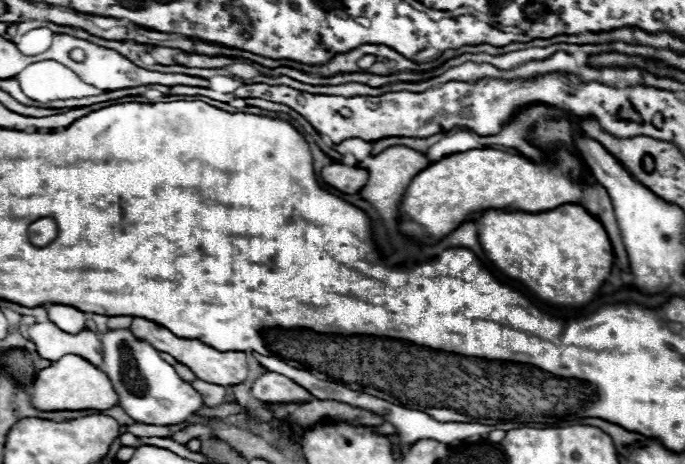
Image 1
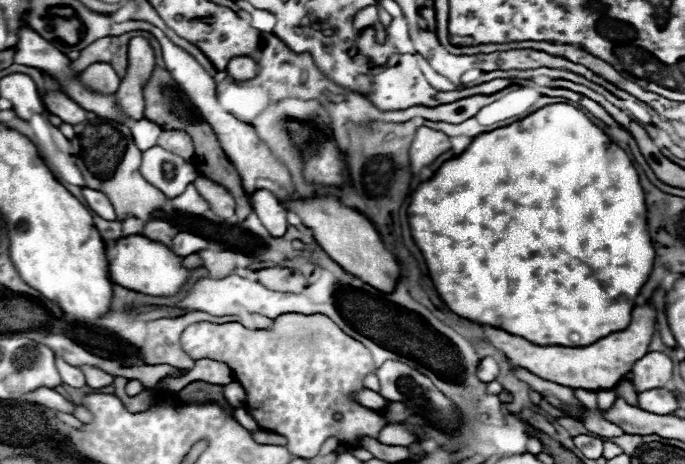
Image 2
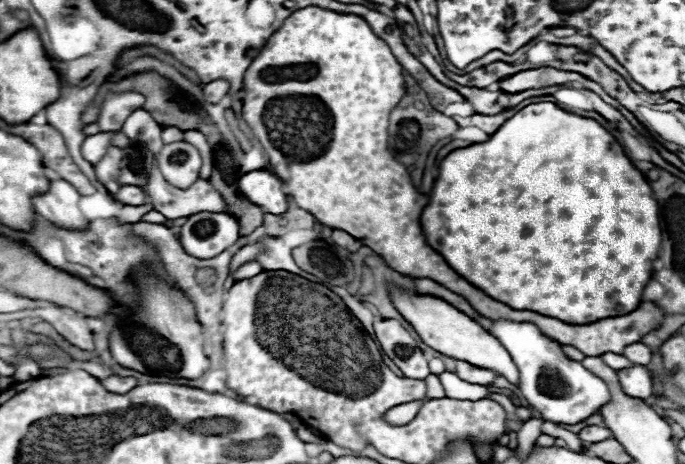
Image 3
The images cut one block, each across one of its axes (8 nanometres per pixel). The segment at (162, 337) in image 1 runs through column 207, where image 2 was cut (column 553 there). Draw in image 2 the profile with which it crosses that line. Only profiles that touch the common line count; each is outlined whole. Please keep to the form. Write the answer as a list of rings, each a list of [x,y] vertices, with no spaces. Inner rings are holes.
[[[644,304],[644,306],[636,306],[632,310],[632,320],[630,320],[628,328],[624,328],[622,332],[612,332],[590,346],[578,346],[578,348],[538,346],[520,336],[508,334],[508,332],[504,332],[500,328],[492,328],[492,326],[484,326],[484,334],[490,340],[490,344],[494,348],[502,350],[512,364],[522,366],[540,378],[546,378],[550,382],[558,382],[558,384],[570,386],[570,388],[610,390],[632,370],[634,362],[638,358],[642,358],[642,354],[648,352],[648,344],[656,332],[654,324],[656,324],[656,308],[654,308],[654,304]]]

